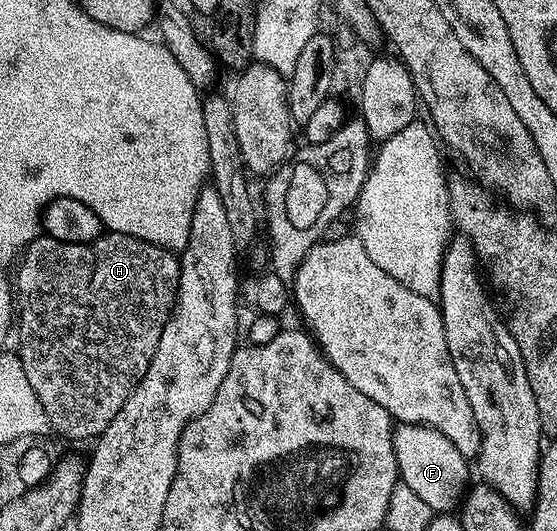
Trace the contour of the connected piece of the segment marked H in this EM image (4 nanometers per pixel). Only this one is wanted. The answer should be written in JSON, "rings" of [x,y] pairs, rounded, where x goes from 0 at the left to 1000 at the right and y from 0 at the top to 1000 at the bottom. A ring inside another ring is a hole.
{"rings":[[[75,439],[43,469],[43,478],[29,503],[29,631],[32,623],[29,667],[43,687],[43,704],[48,706],[50,719],[57,725],[57,740],[65,740],[90,802],[99,814],[104,810],[118,827],[169,831],[187,815],[187,808],[194,808],[201,785],[208,785],[208,778],[215,778],[223,755],[230,755],[230,748],[259,710],[259,702],[280,665],[280,650],[287,650],[287,627],[294,627],[294,612],[305,601],[305,588],[312,582],[312,567],[320,559],[320,524],[323,522],[320,490],[321,482],[314,475],[262,458],[257,450],[203,439],[187,439],[163,458],[117,458],[101,454],[92,443]]]}

